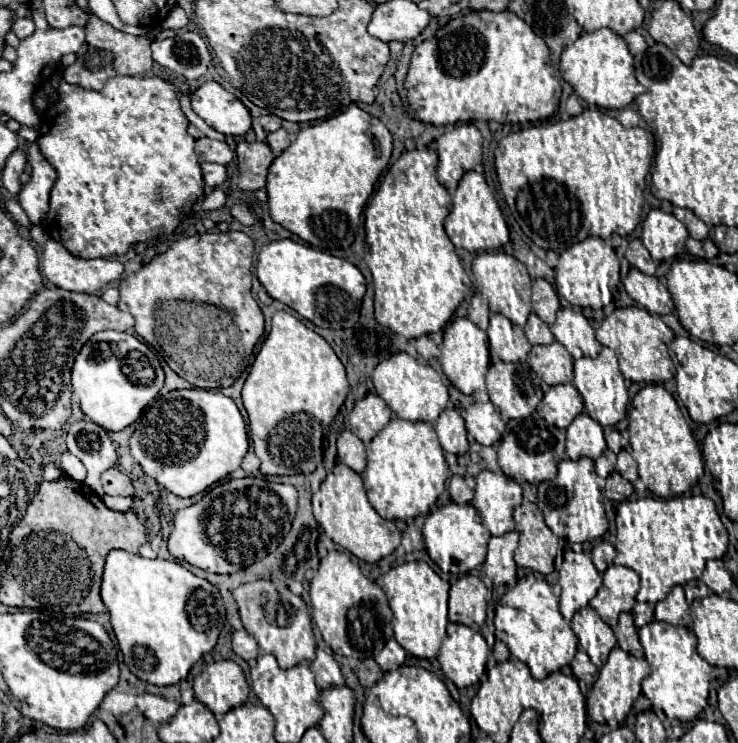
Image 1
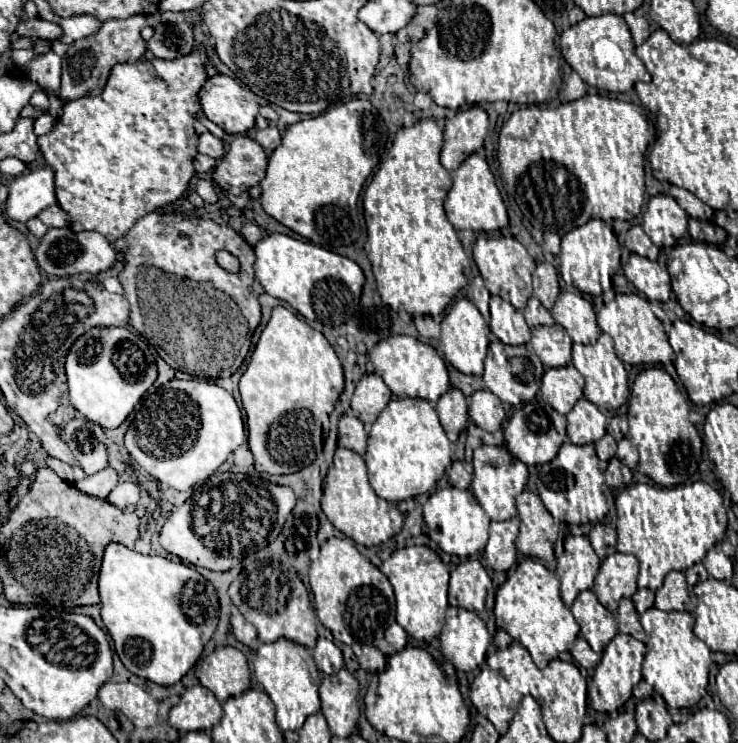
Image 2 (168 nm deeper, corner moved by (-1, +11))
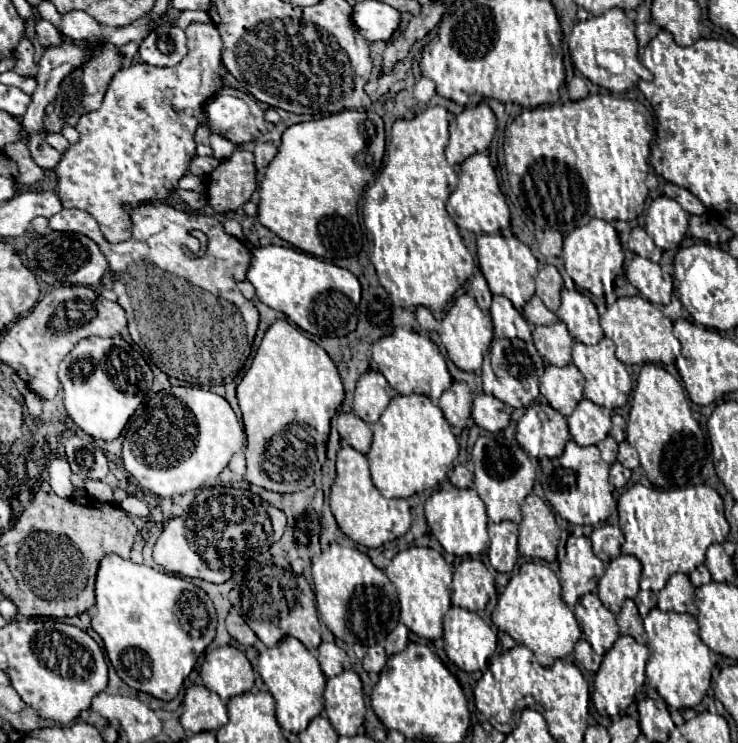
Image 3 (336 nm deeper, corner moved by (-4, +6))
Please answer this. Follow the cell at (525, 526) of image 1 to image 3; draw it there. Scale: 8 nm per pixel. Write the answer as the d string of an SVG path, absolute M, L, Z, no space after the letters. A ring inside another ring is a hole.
M528 494L522 502L522 522L518 552L528 558L540 558L544 562L556 560L556 546L560 528L554 520L550 506L536 494Z

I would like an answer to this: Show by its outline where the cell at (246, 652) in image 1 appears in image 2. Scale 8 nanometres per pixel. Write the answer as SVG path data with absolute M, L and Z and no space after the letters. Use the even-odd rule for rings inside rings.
M241 613L231 615L231 627L233 627L235 639L241 641L243 645L251 645L257 639L257 629L253 629L253 625L249 621L245 621L245 617Z

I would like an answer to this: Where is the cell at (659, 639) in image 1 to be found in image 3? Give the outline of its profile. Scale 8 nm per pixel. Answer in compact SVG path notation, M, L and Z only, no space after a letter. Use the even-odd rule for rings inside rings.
M654 608L644 618L644 628L648 634L650 660L646 662L646 678L666 700L670 708L692 708L696 706L710 688L710 648L702 642L698 632L698 622L692 614L662 612Z

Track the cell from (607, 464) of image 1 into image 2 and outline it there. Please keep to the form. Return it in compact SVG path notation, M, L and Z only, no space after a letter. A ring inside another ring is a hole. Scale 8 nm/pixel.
M605 435L603 439L599 439L595 443L595 449L597 449L597 457L601 461L609 461L615 455L615 451L617 451L617 441L611 435Z

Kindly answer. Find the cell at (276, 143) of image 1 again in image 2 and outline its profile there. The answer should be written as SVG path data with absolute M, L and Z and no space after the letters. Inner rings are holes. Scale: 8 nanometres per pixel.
M271 123L267 129L263 129L263 131L257 131L257 133L255 133L255 141L263 145L263 149L267 151L267 155L271 155L271 153L273 153L273 149L281 143L281 131L277 129L277 125L273 125L273 123Z

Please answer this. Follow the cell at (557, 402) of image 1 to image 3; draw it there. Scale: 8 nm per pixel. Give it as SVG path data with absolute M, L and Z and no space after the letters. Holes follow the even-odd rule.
M574 364L566 366L546 366L544 376L540 378L540 392L546 396L550 406L564 416L570 416L576 404L582 400L584 376L576 370Z

